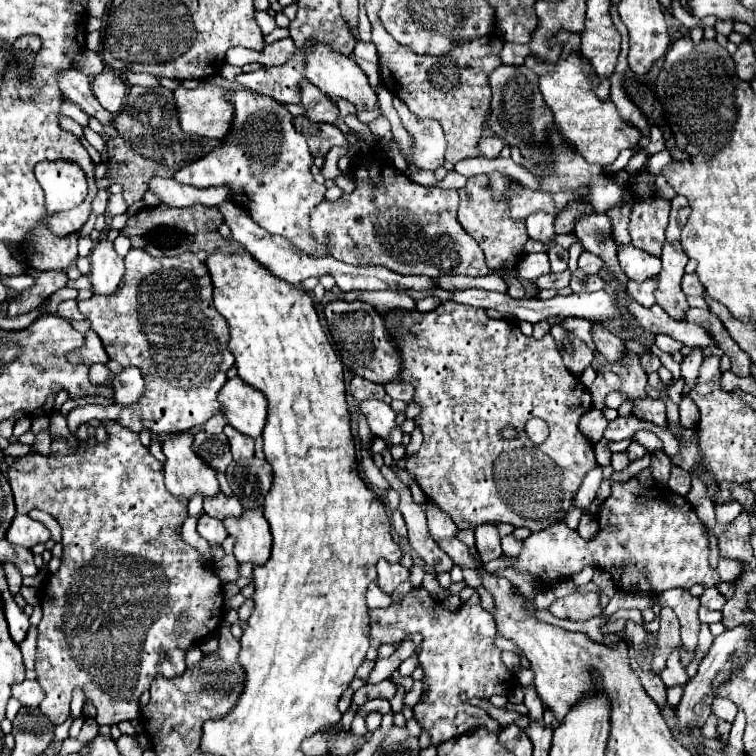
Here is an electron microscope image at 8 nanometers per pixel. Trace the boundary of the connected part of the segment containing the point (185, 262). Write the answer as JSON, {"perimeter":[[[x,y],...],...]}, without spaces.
{"perimeter":[[[131,249],[131,251],[127,253],[127,257],[125,257],[125,275],[123,275],[123,279],[121,279],[121,287],[117,287],[117,291],[115,291],[113,295],[93,295],[93,297],[87,299],[87,301],[79,301],[79,311],[91,321],[91,327],[93,327],[93,331],[101,337],[109,359],[117,361],[117,363],[123,365],[123,367],[137,367],[137,369],[143,373],[145,393],[143,393],[143,399],[139,399],[135,405],[131,405],[131,407],[119,407],[117,417],[115,417],[115,403],[113,403],[113,405],[87,404],[71,410],[66,420],[70,432],[76,439],[79,425],[92,419],[117,421],[119,425],[123,425],[123,427],[127,427],[127,429],[131,429],[131,431],[137,431],[137,433],[141,433],[143,429],[147,429],[153,437],[169,437],[169,435],[185,433],[185,431],[189,431],[191,427],[203,425],[207,419],[211,419],[213,415],[221,413],[221,403],[217,401],[217,393],[219,393],[221,387],[225,385],[225,381],[227,381],[227,371],[229,371],[229,367],[233,365],[235,359],[233,359],[231,351],[227,349],[227,347],[229,347],[229,325],[227,325],[227,321],[217,313],[217,309],[213,307],[213,285],[211,285],[209,271],[207,271],[207,267],[205,267],[205,259],[207,259],[205,253],[183,253],[183,255],[179,255],[179,257],[161,257],[161,259],[157,259],[157,257],[147,255],[147,253],[141,251],[141,249]]]}

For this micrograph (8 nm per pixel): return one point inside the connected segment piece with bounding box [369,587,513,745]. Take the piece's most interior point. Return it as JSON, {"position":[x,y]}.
{"position":[457,654]}

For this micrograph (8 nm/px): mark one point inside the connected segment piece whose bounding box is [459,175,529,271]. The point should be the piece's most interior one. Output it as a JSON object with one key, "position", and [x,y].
{"position":[502,240]}

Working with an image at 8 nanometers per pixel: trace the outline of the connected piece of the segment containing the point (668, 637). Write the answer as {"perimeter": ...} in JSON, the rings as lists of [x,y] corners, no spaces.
{"perimeter":[[[665,607],[665,609],[661,609],[661,629],[659,629],[657,651],[653,657],[653,671],[655,673],[659,673],[665,667],[669,651],[673,651],[677,645],[681,645],[679,621],[677,621],[677,615]]]}

